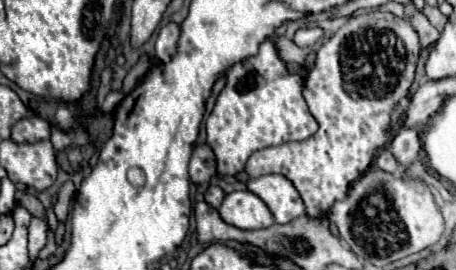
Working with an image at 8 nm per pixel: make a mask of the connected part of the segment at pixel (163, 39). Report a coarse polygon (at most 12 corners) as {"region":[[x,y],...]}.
{"region":[[174,22],[160,30],[156,58],[170,62],[178,50],[180,28]]}

